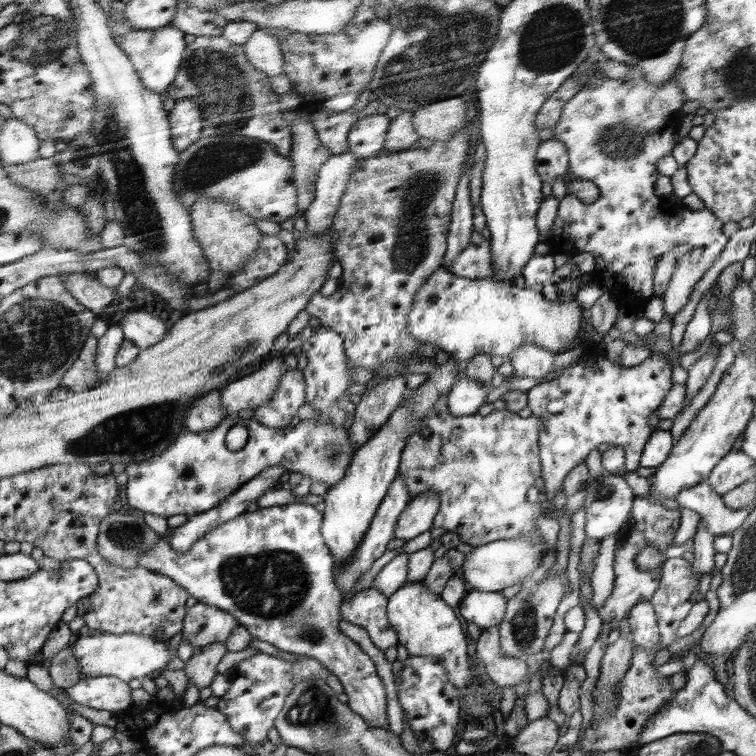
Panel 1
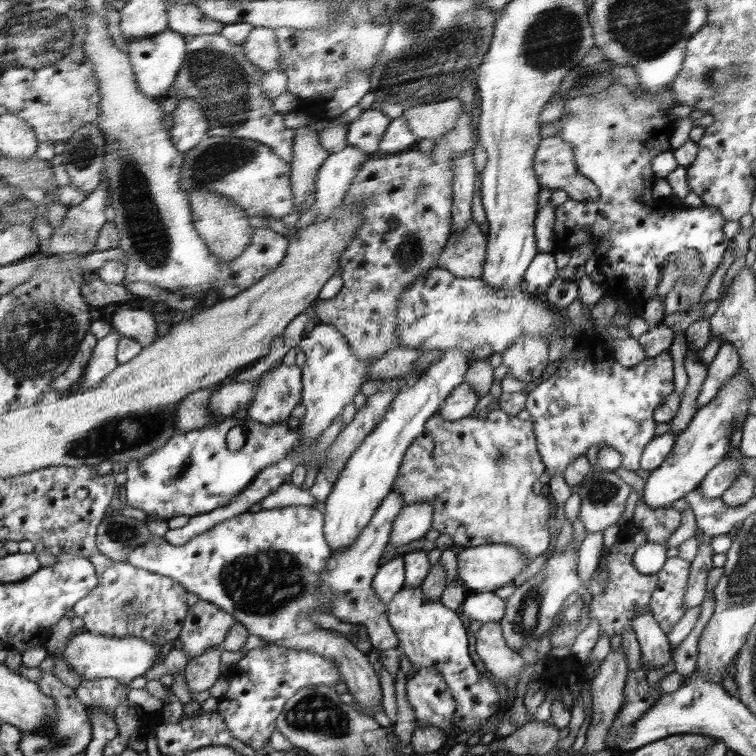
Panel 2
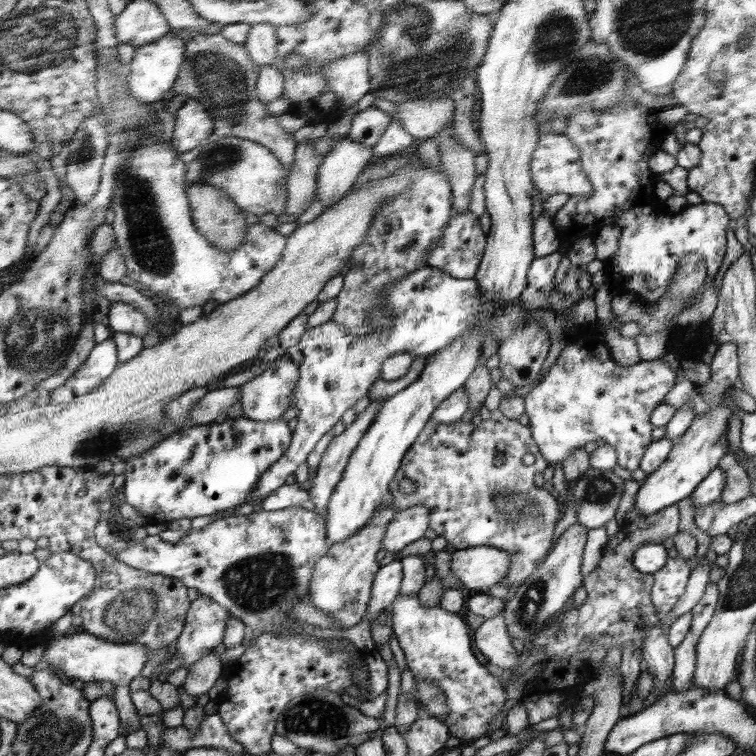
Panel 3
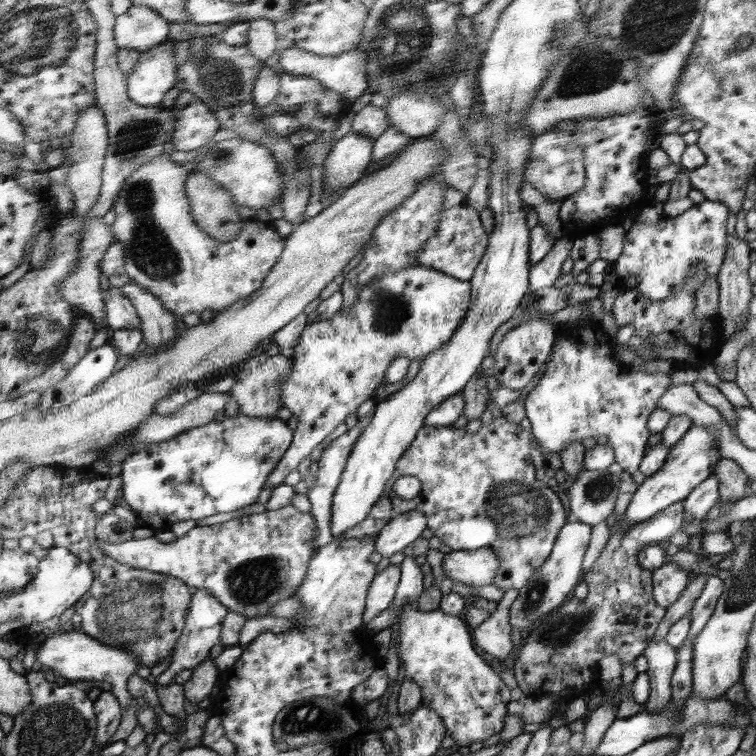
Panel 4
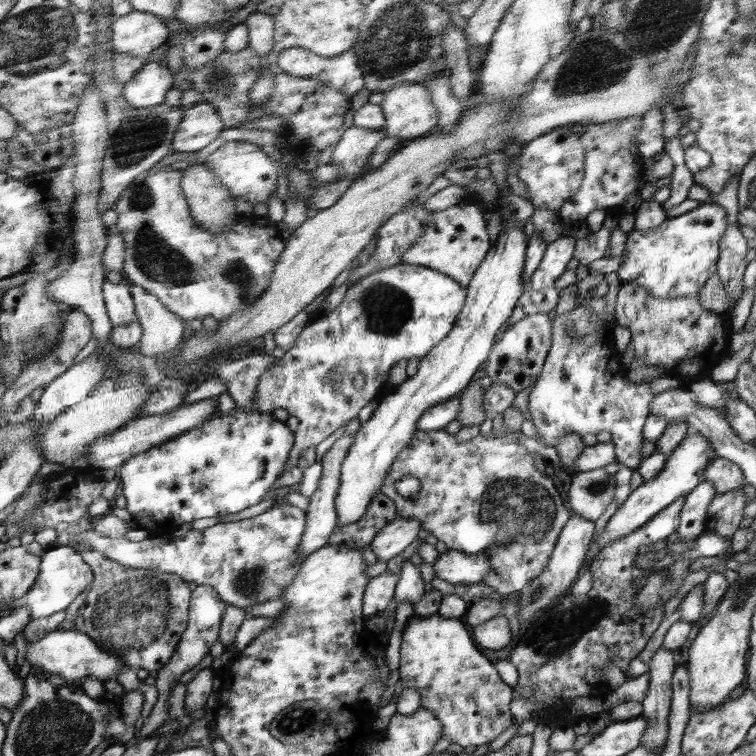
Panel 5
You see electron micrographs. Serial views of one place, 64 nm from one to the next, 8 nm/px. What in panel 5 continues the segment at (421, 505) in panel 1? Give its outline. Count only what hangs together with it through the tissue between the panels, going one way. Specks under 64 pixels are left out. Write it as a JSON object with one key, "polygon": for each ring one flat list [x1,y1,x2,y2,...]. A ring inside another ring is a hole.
{"polygon":[[399,517,393,521,368,544,368,548,378,556,377,560,380,562,390,560,401,554,417,539,421,530,418,519]]}

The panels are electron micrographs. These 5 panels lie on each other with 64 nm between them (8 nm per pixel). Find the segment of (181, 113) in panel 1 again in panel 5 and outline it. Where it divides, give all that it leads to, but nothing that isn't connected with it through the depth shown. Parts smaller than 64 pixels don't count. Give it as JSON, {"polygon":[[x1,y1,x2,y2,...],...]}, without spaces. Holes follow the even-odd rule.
{"polygon":[[199,102,182,113,171,145,175,152,198,152,225,129,214,105]]}

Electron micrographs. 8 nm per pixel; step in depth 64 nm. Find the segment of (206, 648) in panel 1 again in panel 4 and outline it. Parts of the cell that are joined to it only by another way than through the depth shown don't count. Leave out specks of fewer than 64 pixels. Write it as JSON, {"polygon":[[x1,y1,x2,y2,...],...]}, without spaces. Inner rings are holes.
{"polygon":[[211,657,197,664,192,669,190,679,183,684,185,698,197,705,201,700,209,698,214,684,218,681,219,672]]}

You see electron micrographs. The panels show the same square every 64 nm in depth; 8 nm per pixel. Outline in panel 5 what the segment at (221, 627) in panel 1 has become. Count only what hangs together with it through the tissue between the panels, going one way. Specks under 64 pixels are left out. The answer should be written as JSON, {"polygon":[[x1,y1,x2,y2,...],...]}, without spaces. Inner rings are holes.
{"polygon":[[201,584,192,591,189,619,186,630,184,630,181,634,180,640,175,644,175,649,169,663,160,668,157,671,157,677,154,680,151,680,159,692,159,697,158,701,152,708,152,712,145,720,138,738,148,738,149,734,158,729,160,725,164,724,168,719,168,716,170,716,168,712,168,695,176,684,181,683,180,677,191,668,194,668,200,660,204,660,204,658,206,658,210,653,210,647,219,637,219,630,225,611,225,605,225,602,220,600,219,594,207,584]]}

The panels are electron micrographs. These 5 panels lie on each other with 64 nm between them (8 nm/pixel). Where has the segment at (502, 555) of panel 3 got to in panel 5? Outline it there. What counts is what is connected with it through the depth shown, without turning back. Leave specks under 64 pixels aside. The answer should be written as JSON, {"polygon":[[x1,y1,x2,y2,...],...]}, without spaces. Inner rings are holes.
{"polygon":[[458,549,440,553,434,563,435,576,452,584,480,584,491,569,487,552,469,555]]}

